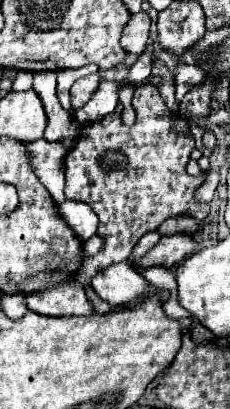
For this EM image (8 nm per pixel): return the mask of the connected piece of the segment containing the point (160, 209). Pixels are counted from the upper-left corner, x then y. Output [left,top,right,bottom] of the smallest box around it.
[64,82,208,284]

